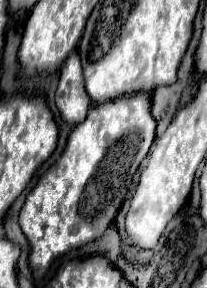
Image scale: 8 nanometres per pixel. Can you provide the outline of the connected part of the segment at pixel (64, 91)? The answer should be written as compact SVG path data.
M73 51L67 57L67 61L61 69L59 87L55 93L55 105L69 125L81 123L87 115L89 97L83 91L83 71L81 71L77 51Z

